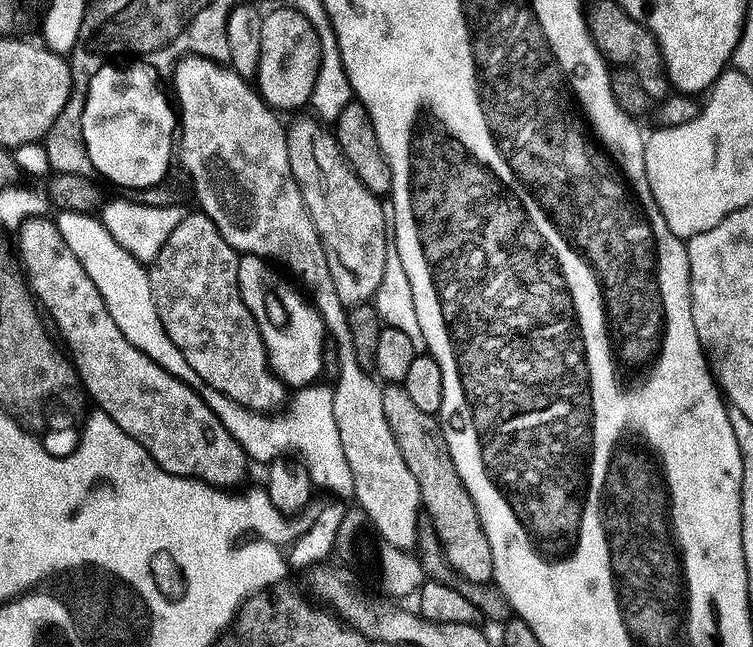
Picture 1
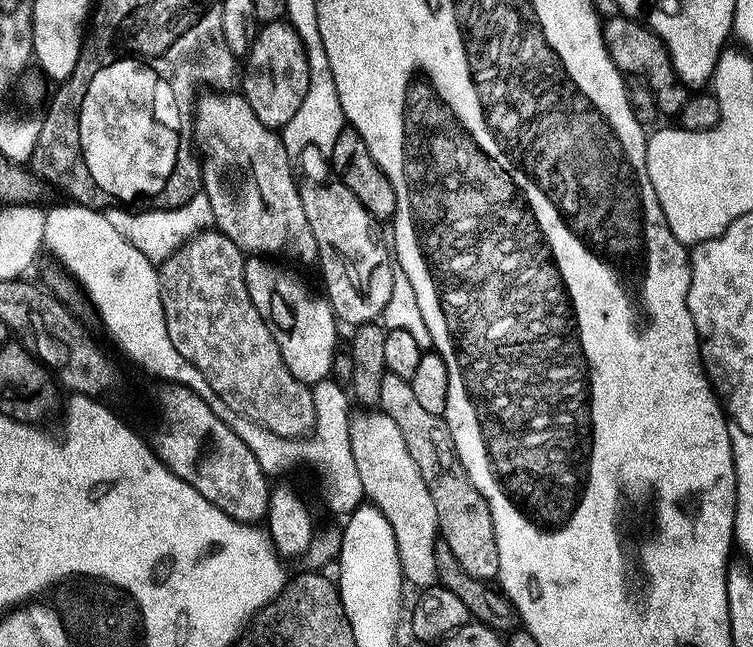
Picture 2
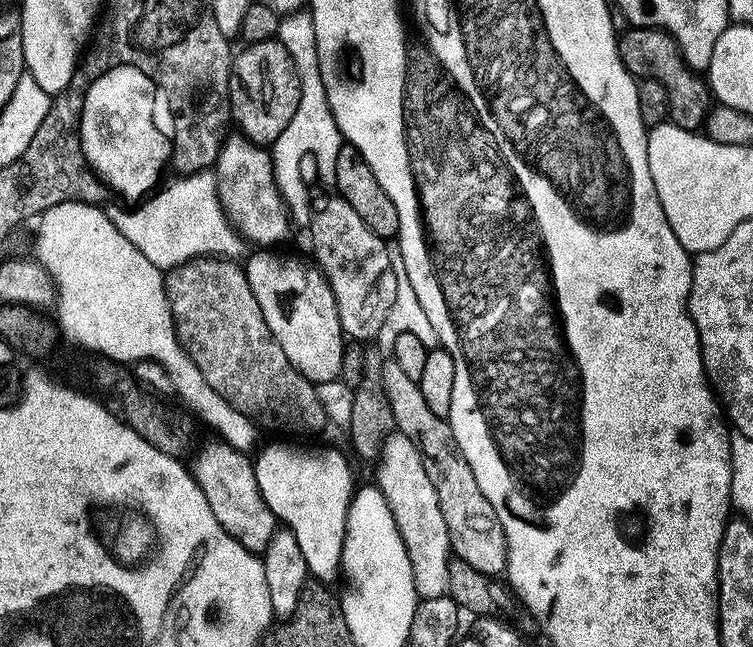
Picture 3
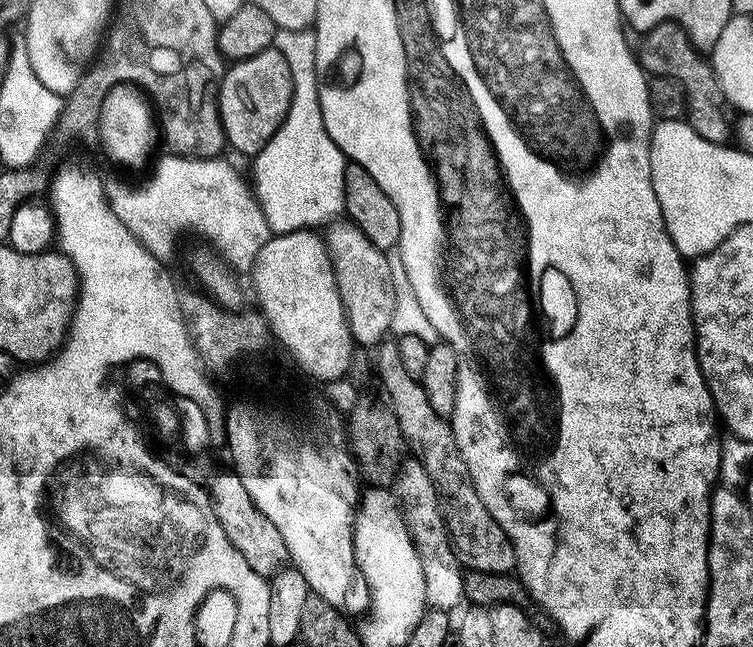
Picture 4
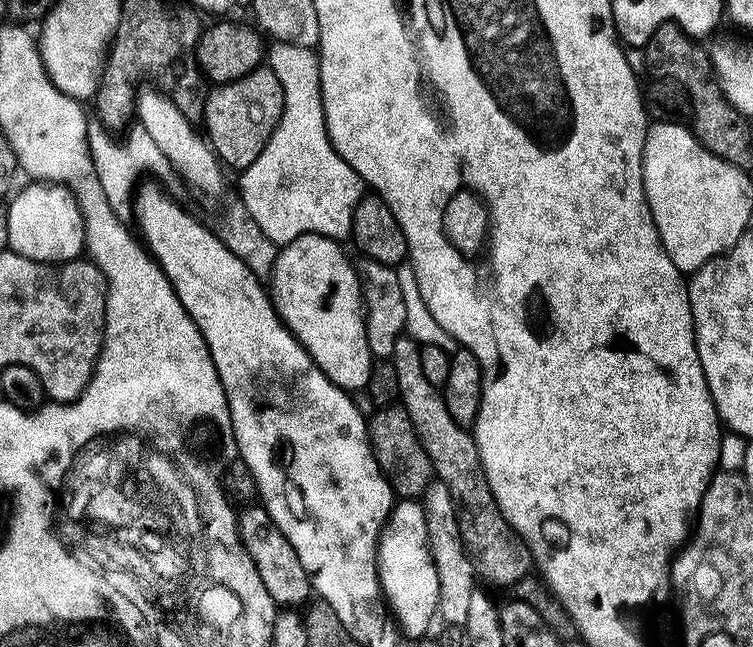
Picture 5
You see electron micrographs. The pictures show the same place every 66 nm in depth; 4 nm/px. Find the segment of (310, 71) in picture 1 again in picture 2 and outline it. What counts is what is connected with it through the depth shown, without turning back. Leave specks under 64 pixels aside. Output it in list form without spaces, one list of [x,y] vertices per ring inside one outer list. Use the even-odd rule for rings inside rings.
[[[281,22],[279,24],[265,24],[257,31],[256,39],[252,41],[252,48],[246,57],[246,63],[242,68],[242,94],[250,102],[254,114],[266,127],[273,130],[283,130],[288,127],[288,123],[302,110],[302,102],[310,94],[312,85],[312,75],[310,74],[310,62],[308,61],[308,52],[304,49],[302,38],[293,30],[291,24]]]

